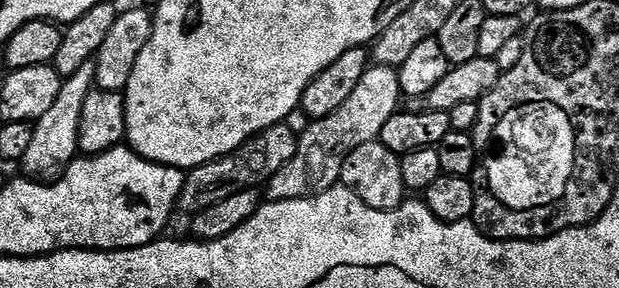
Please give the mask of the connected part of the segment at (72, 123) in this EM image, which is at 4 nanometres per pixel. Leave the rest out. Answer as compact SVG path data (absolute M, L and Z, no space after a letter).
M94 64L81 67L71 77L66 78L61 87L61 95L53 99L53 107L41 115L39 121L34 122L29 139L29 151L25 151L21 168L31 179L43 179L46 173L58 174L76 160L79 153L79 124L81 123L81 107L85 107L85 99L95 85Z

